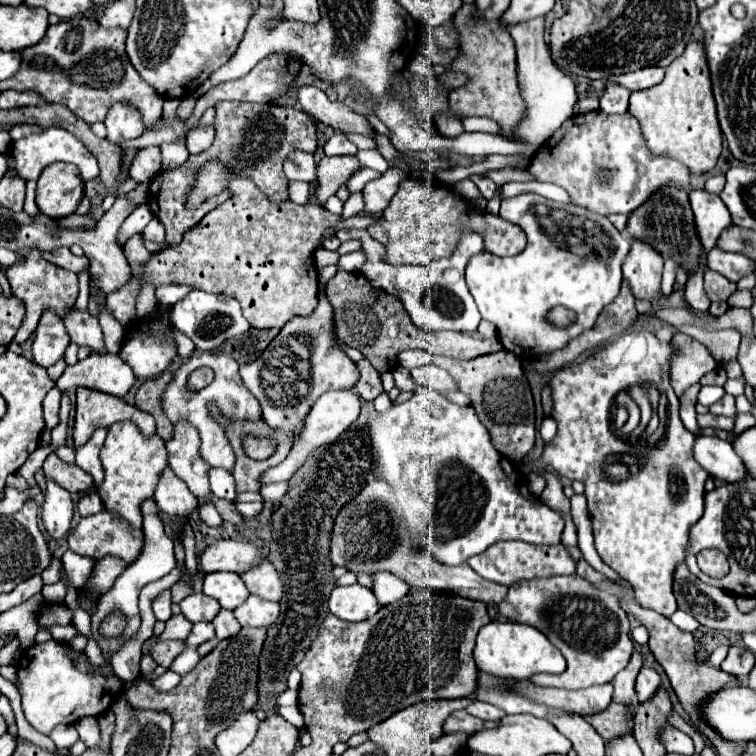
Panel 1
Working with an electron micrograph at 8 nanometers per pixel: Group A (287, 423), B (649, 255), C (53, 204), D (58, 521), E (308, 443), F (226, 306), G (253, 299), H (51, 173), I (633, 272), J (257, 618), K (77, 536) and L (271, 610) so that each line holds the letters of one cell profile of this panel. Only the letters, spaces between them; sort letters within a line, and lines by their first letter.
A
B I
C H
D
E
F
G
J L
K

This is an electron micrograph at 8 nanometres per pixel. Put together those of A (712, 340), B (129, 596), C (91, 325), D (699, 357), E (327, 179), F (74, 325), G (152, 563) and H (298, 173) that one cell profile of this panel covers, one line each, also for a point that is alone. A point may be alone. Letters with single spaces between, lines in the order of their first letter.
A
B G
C F
D
E
H

